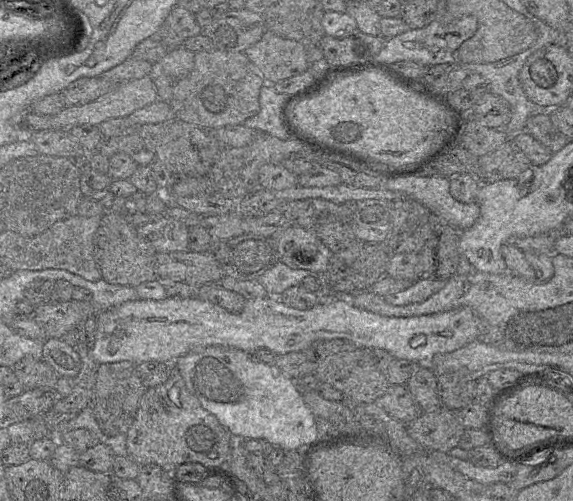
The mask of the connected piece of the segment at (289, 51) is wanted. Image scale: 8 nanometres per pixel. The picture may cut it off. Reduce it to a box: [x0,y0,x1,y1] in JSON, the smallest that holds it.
[244,30,310,84]

